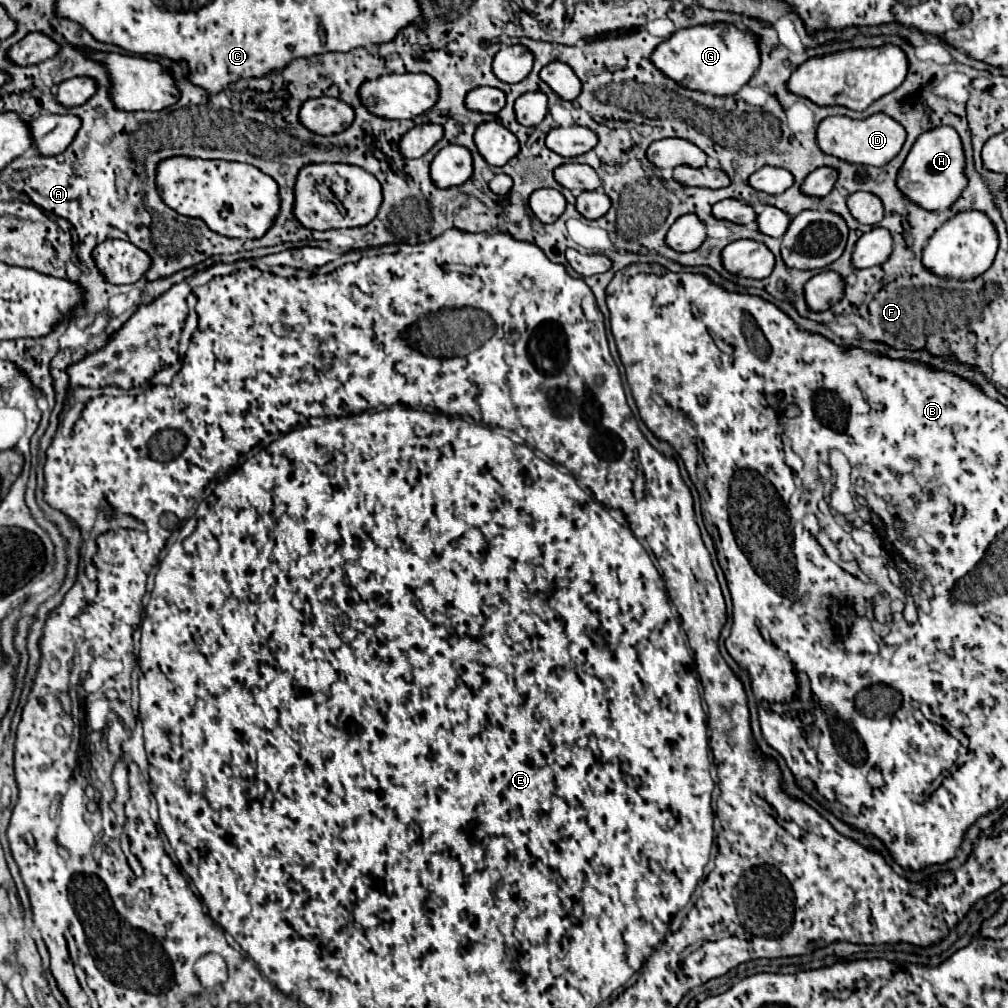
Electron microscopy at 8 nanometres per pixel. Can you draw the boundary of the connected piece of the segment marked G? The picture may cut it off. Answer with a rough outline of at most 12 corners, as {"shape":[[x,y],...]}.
{"shape":[[683,28],[653,64],[691,90],[737,94],[759,70],[759,36]]}

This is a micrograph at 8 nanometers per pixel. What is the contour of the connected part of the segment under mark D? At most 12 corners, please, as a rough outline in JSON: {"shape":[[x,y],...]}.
{"shape":[[883,112],[829,116],[823,152],[865,166],[899,154],[907,130]]}

